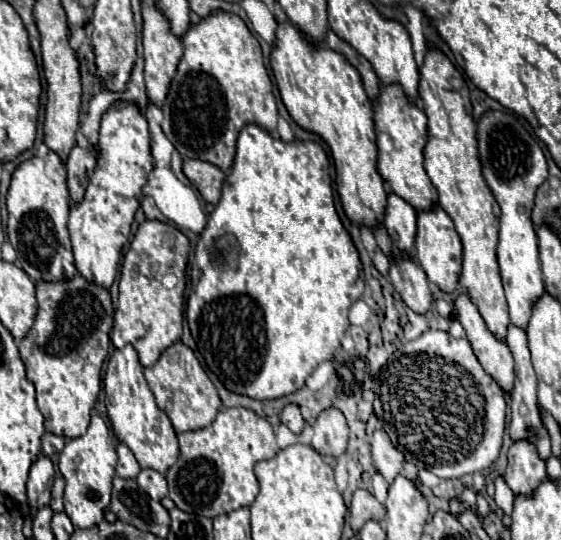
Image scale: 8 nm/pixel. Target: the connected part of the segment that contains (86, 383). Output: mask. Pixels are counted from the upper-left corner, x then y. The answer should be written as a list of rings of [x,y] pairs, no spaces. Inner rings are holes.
[[[81,273],[63,281],[37,281],[37,315],[29,333],[17,343],[21,359],[27,367],[27,379],[37,389],[37,405],[45,417],[45,429],[63,435],[67,439],[81,437],[89,427],[89,415],[95,407],[97,395],[101,391],[101,369],[109,355],[111,331],[113,331],[113,303],[111,293],[87,281]]]

